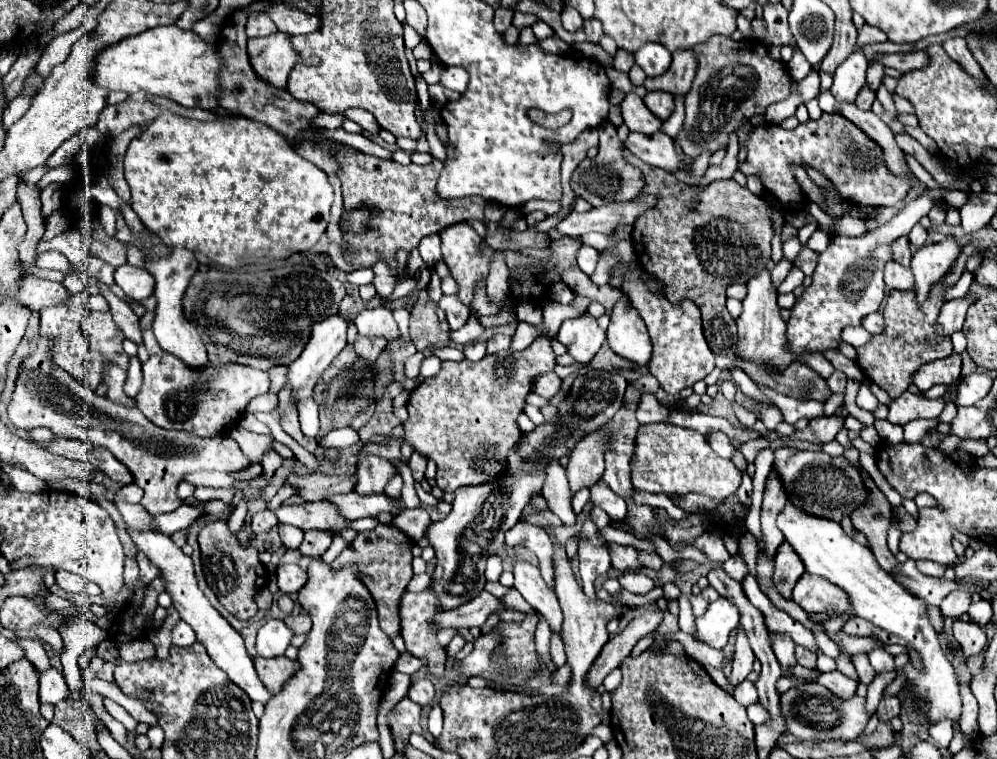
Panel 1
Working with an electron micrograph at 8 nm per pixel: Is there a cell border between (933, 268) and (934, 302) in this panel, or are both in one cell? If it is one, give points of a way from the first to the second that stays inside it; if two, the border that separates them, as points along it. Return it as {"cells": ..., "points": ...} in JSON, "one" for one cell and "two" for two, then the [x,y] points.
{"cells":"two","points":[[913,290],[917,304],[923,306],[928,300],[932,285],[941,281],[951,272],[956,259],[960,256],[961,249]]}

